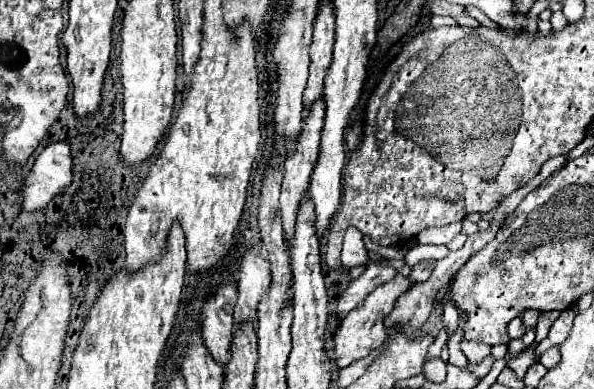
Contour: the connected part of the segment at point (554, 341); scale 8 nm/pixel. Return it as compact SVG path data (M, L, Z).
M566 309L566 311L560 313L560 317L558 317L558 319L554 321L554 325L550 327L548 337L542 340L535 348L537 362L542 353L552 347L552 345L560 345L560 343L568 337L568 333L570 333L570 329L572 329L572 321L574 321L574 317L576 317L576 313L574 313L572 309Z

